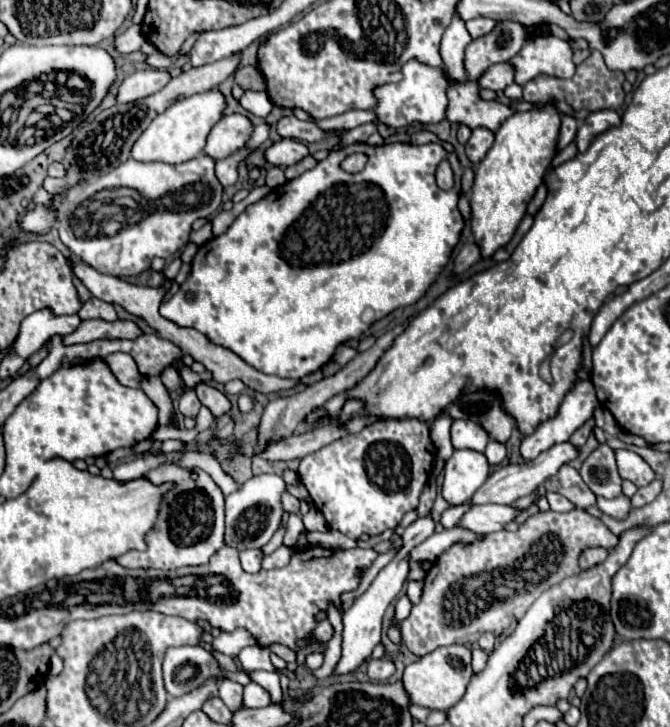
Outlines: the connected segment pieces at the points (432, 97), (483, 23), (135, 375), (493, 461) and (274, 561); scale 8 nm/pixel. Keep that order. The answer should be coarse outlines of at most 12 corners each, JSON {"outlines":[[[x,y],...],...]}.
{"outlines":[[[410,60],[376,88],[378,120],[400,128],[446,116],[446,80]],[[474,18],[466,22],[472,38],[488,34],[496,20]],[[130,354],[106,356],[124,386],[140,388],[142,374]],[[490,442],[484,456],[490,466],[506,460],[506,448],[500,442]],[[280,546],[262,560],[264,570],[284,568],[292,550]]]}

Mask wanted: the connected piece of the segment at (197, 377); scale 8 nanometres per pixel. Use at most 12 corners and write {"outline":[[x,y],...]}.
{"outline":[[184,364],[180,375],[186,387],[194,388],[198,382],[212,380],[208,371],[195,373]]}

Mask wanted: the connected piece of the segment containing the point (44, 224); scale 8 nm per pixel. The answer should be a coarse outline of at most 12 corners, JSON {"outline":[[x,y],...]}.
{"outline":[[40,188],[34,210],[22,218],[28,232],[48,232],[56,222],[50,194]]}

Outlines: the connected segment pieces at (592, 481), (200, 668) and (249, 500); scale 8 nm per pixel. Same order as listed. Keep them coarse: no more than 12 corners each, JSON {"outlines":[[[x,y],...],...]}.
{"outlines":[[[600,444],[582,464],[586,486],[604,498],[622,494],[614,450]],[[202,646],[168,648],[170,696],[232,676]],[[246,480],[226,496],[224,542],[262,548],[282,526],[286,482]]]}

